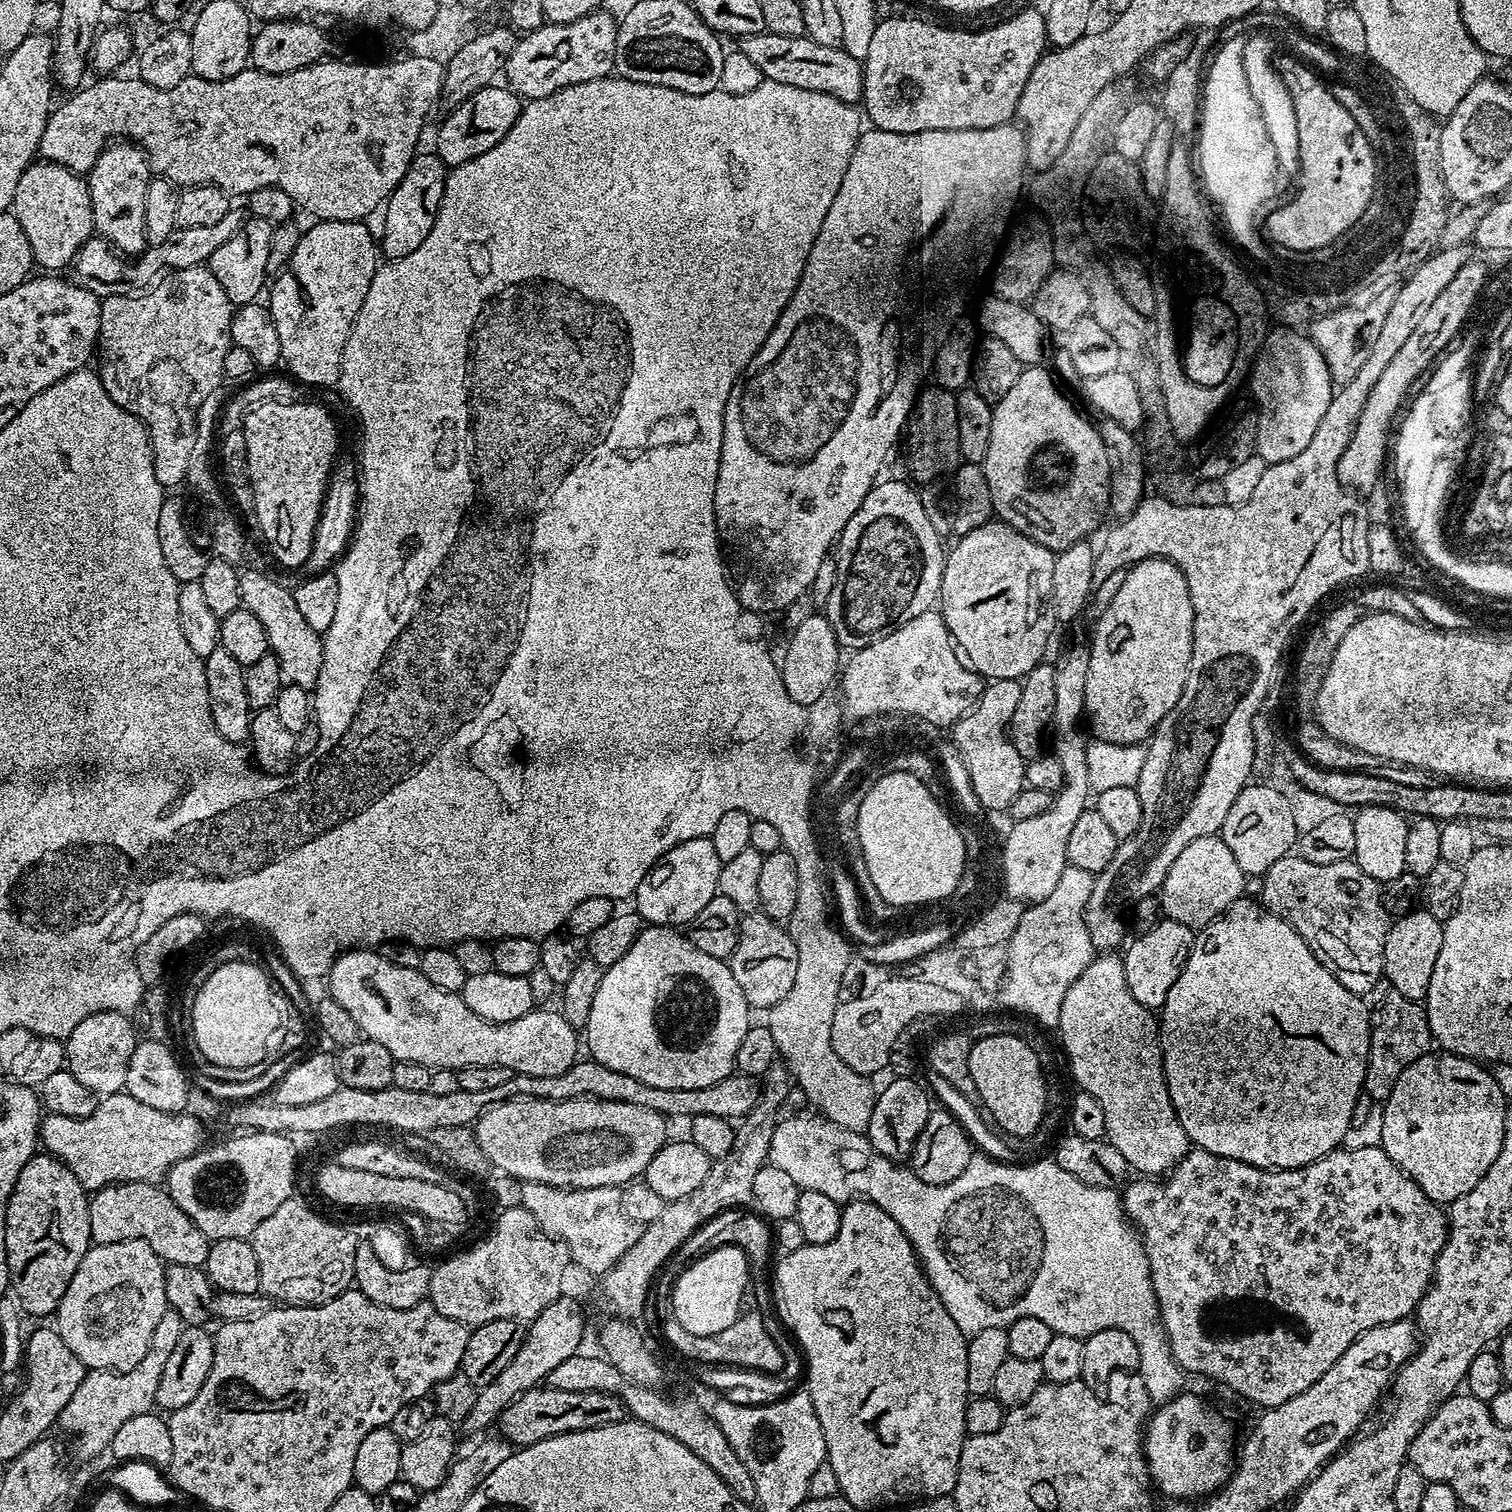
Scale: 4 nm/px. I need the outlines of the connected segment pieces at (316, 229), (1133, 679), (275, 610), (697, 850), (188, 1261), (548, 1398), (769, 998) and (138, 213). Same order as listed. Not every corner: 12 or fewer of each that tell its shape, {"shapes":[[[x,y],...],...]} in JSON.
{"shapes":[[[322,220],[271,281],[283,367],[340,383],[378,267],[359,220]],[[1127,569],[1095,621],[1086,720],[1140,744],[1190,670],[1184,571]],[[240,572],[240,603],[266,626],[285,681],[315,689],[324,642],[292,588]],[[711,836],[674,846],[638,882],[648,926],[687,926],[718,895]],[[155,1183],[88,1201],[93,1244],[144,1240],[199,1268],[209,1239]],[[531,1388],[505,1406],[513,1446],[625,1419],[619,1395]],[[757,910],[740,918],[732,973],[753,1009],[794,986],[787,927]],[[104,149],[86,174],[92,227],[140,256],[150,179],[144,149]]]}

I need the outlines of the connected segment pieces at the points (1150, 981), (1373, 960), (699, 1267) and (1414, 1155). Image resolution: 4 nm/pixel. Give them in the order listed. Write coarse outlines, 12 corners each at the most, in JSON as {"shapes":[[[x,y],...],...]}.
{"shapes":[[[1161,918],[1122,952],[1126,986],[1159,1010],[1194,930]],[[1283,856],[1259,899],[1350,990],[1381,983],[1390,917],[1355,859]],[[732,1242],[676,1279],[671,1311],[690,1334],[742,1314],[748,1259]],[[1430,1050],[1343,1147],[1383,1148],[1438,1205],[1478,1186],[1509,1105]]]}

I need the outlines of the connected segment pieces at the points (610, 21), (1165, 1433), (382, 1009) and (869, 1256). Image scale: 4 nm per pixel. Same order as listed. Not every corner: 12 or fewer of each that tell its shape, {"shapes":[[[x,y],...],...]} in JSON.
{"shapes":[[[618,20],[521,35],[504,64],[529,101],[613,75]],[[1188,1391],[1142,1432],[1151,1483],[1176,1502],[1234,1471],[1231,1422]],[[383,951],[341,952],[331,999],[396,1060],[553,1076],[559,1011],[491,1024]],[[863,1198],[774,1264],[840,1495],[952,1496],[968,1342]]]}

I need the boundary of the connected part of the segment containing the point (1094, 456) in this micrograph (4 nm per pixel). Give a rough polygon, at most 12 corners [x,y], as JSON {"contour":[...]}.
{"contour":[[1044,366],[994,405],[993,513],[1059,554],[1109,511],[1099,427]]}

